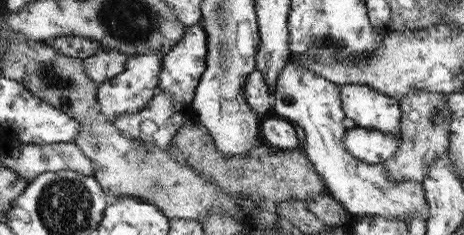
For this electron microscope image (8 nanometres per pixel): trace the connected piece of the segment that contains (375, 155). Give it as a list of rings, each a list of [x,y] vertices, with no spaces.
[[[354,127],[344,135],[344,148],[366,164],[380,164],[388,161],[399,151],[401,141],[378,130]]]

